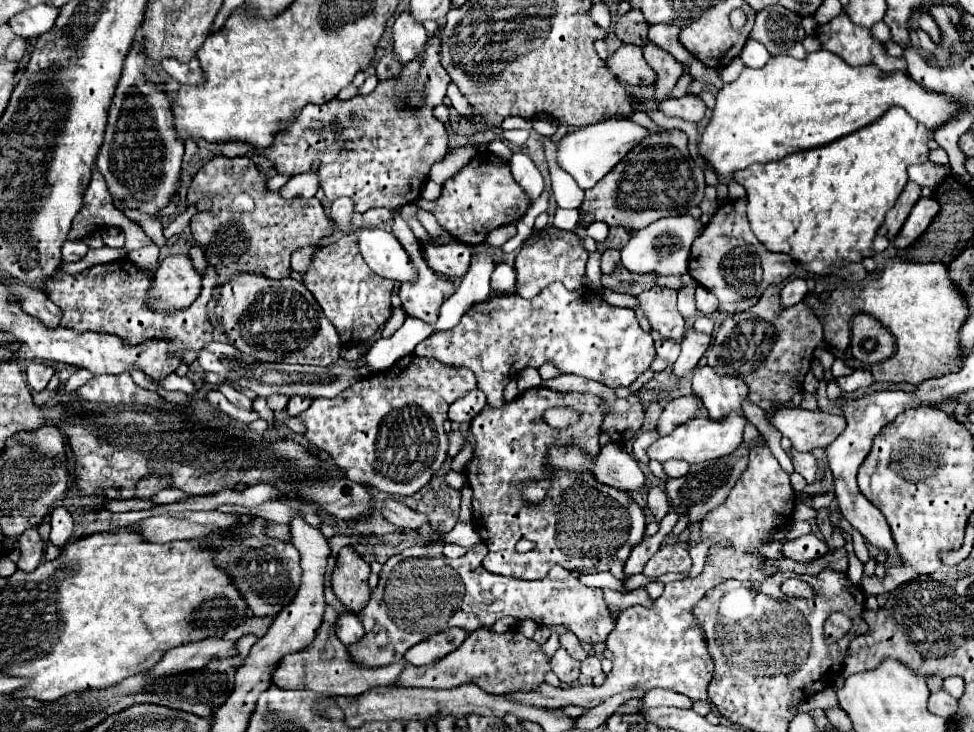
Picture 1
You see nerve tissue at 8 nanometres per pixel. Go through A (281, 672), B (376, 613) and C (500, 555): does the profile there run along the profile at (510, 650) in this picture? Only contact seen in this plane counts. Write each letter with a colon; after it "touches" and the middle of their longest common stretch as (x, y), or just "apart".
A: touches (399, 674)
B: touches (478, 629)
C: apart

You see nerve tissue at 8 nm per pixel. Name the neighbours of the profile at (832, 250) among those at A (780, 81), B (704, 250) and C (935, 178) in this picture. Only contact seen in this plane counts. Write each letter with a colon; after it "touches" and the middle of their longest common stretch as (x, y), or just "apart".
A: touches (839, 138)
B: touches (760, 240)
C: touches (913, 164)

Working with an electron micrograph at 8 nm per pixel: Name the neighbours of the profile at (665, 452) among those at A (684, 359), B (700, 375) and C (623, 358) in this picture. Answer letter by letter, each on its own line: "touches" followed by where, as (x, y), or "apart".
A: apart
B: touches (721, 416)
C: apart

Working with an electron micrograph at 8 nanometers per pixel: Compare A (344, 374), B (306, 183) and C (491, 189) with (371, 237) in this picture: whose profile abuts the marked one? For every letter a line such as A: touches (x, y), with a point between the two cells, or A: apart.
A: apart
B: apart
C: apart

